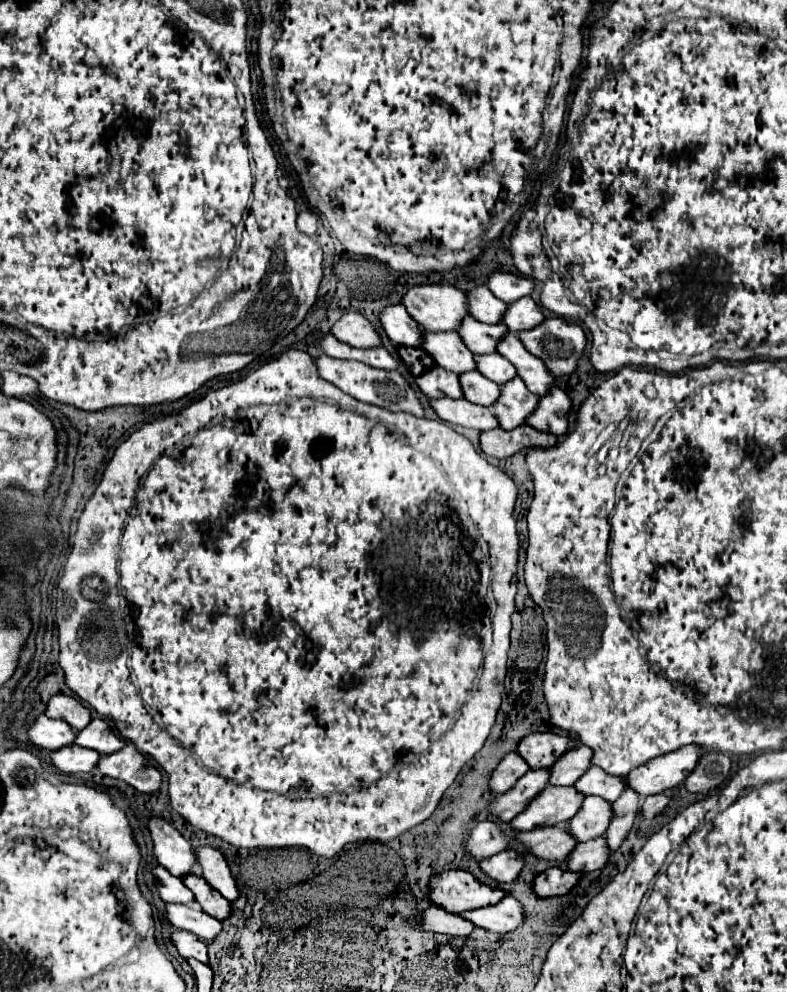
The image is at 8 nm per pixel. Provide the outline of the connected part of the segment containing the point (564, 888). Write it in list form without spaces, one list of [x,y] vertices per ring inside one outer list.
[[[550,867],[534,877],[532,891],[538,897],[560,897],[566,895],[582,875],[570,875],[570,871],[562,871],[560,867]]]

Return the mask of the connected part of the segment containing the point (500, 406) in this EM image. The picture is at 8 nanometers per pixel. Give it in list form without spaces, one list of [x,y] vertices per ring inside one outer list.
[[[514,377],[500,387],[500,397],[492,405],[492,413],[496,415],[500,429],[510,431],[524,423],[526,415],[534,411],[534,403],[538,403],[538,397],[526,391],[522,379]]]

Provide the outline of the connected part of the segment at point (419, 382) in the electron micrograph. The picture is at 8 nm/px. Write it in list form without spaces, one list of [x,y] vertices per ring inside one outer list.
[[[432,367],[424,375],[414,379],[414,385],[430,399],[438,397],[462,397],[462,387],[458,387],[458,375],[442,367]]]

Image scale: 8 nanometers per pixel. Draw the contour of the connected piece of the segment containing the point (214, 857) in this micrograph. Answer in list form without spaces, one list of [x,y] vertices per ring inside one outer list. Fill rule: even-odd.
[[[204,845],[204,847],[196,847],[194,855],[202,869],[202,877],[206,879],[206,883],[214,887],[228,901],[234,901],[238,897],[238,887],[234,883],[234,877],[230,875],[230,867],[226,859],[222,857],[222,853],[214,847]]]

